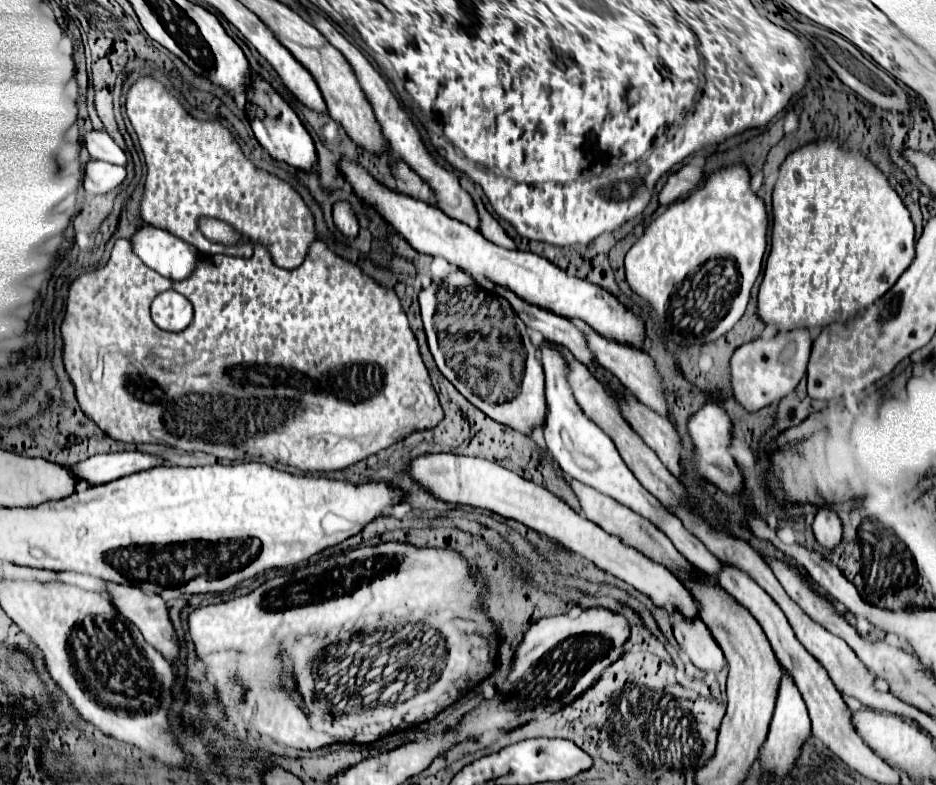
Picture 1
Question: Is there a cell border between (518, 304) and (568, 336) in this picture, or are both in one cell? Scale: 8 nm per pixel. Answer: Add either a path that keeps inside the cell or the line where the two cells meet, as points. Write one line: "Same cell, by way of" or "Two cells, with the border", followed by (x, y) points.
Same cell, by way of (568, 330)

